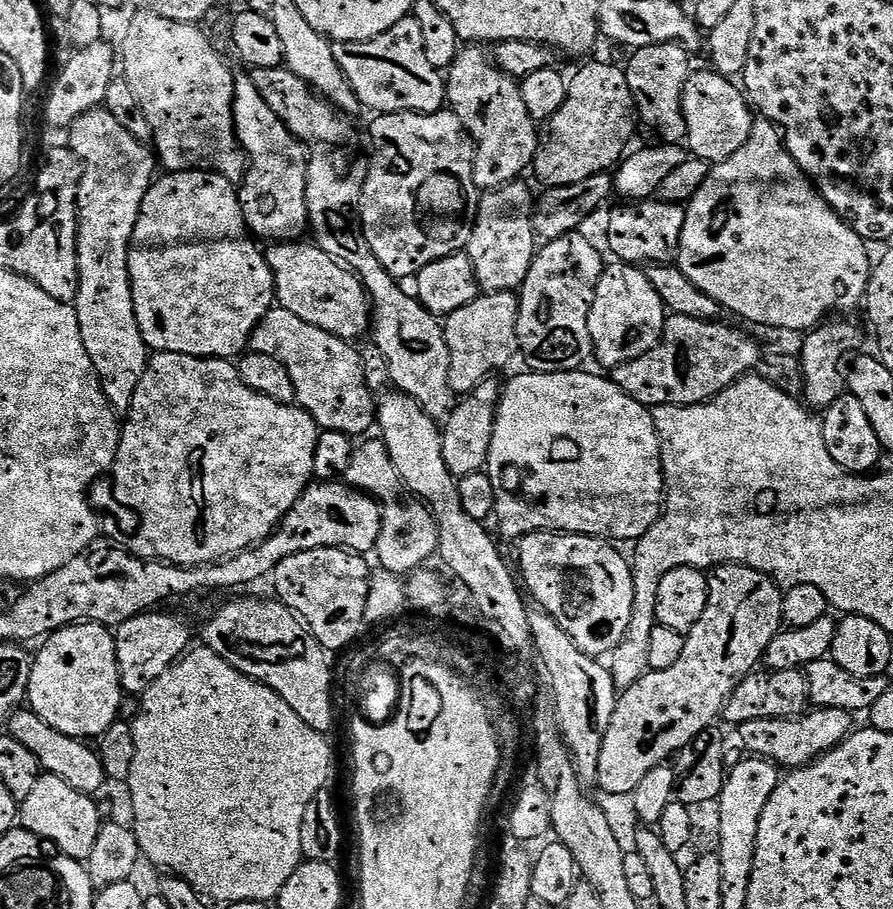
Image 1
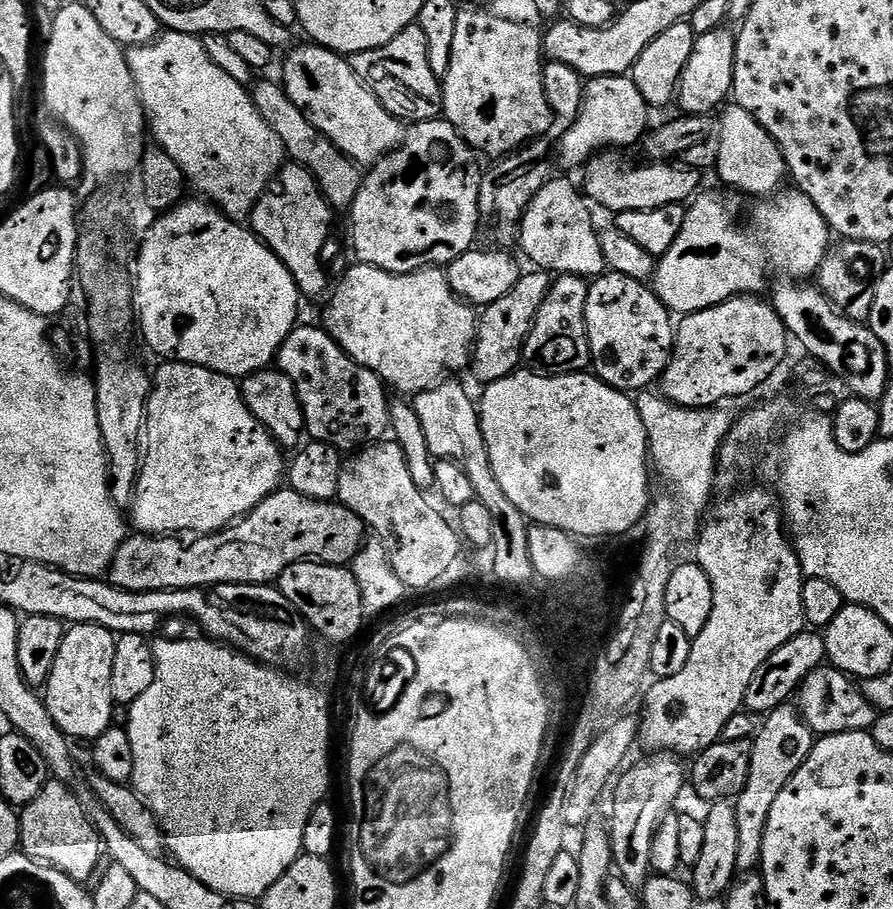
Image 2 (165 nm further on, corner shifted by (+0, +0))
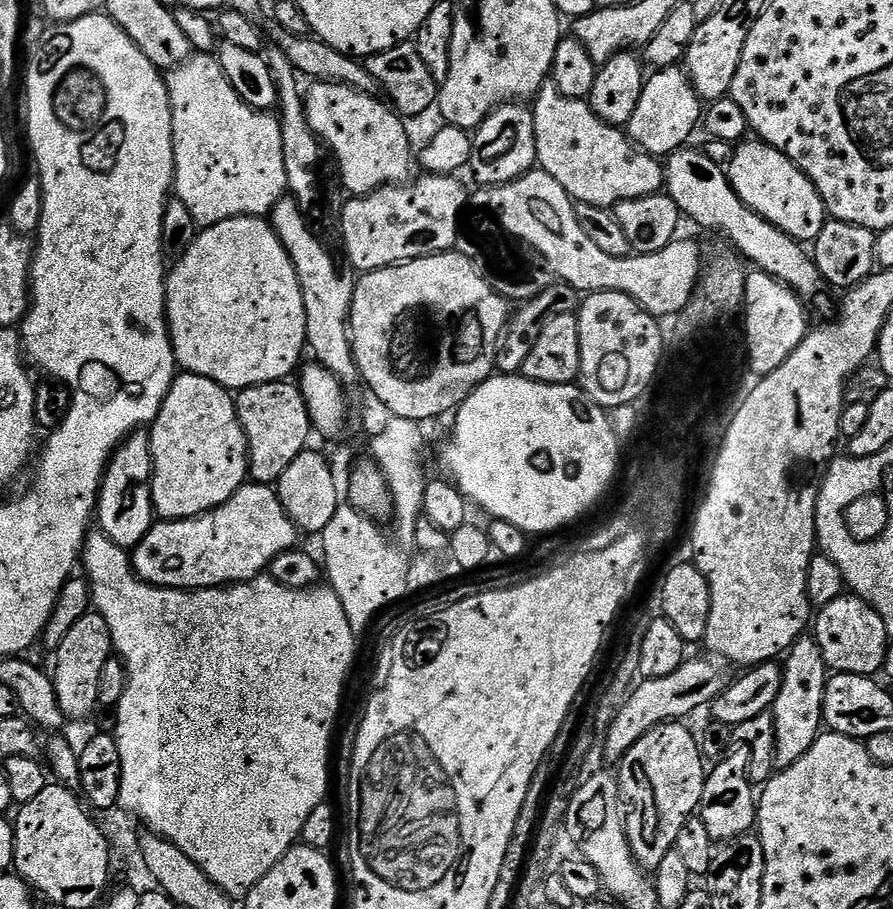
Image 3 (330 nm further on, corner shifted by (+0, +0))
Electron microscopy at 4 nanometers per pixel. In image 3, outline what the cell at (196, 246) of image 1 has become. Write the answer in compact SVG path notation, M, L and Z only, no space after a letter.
M239 216L230 218L226 222L218 222L214 226L197 231L197 236L193 238L192 245L185 247L181 251L176 264L171 265L166 276L168 289L166 298L168 299L168 333L172 335L172 349L176 355L176 363L184 372L193 372L202 378L210 378L218 382L223 388L229 390L239 390L258 386L259 384L269 384L279 380L287 381L292 371L295 373L301 367L302 359L300 355L306 352L308 335L306 334L306 306L302 302L302 290L298 282L298 274L290 262L290 254L282 246L278 234L272 229L271 223L267 219L259 216Z

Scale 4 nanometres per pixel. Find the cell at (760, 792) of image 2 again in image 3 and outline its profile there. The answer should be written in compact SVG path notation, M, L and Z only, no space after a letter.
M805 634L788 649L782 660L784 681L778 690L771 713L775 722L775 767L788 768L798 760L821 735L824 716L824 695L830 669L822 658L822 650L811 635Z

